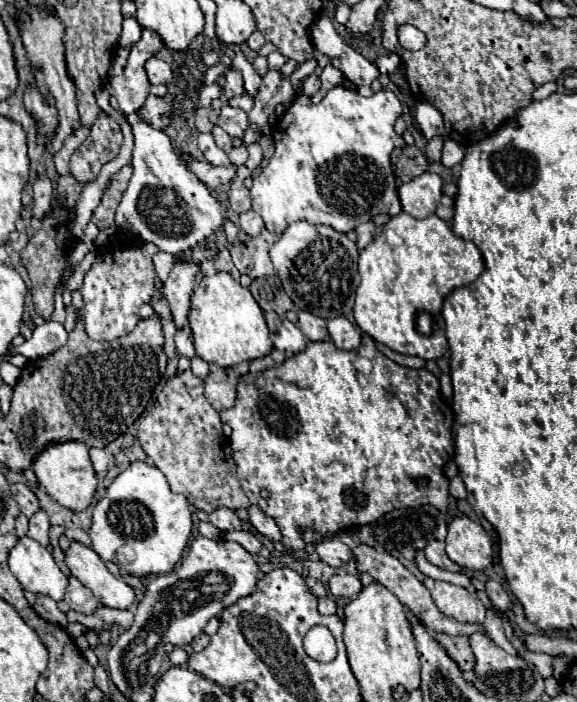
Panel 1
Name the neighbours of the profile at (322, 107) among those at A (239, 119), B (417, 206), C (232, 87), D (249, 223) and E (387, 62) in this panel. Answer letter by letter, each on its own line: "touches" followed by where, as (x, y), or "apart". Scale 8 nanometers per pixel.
A: apart
B: touches (399, 201)
C: apart
D: touches (260, 216)
E: apart

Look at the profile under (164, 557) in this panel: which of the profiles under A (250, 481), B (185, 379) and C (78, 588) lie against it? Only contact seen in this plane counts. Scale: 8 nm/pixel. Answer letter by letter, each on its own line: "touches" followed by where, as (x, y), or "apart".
A: apart
B: touches (170, 487)
C: apart

